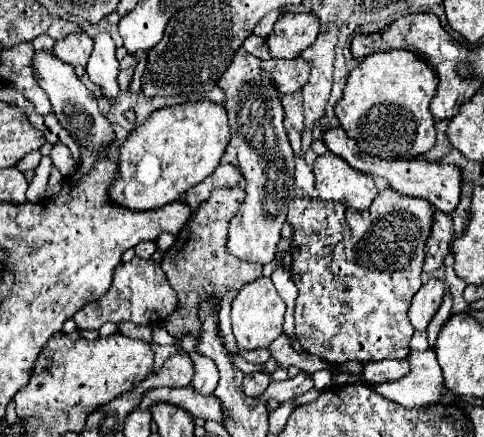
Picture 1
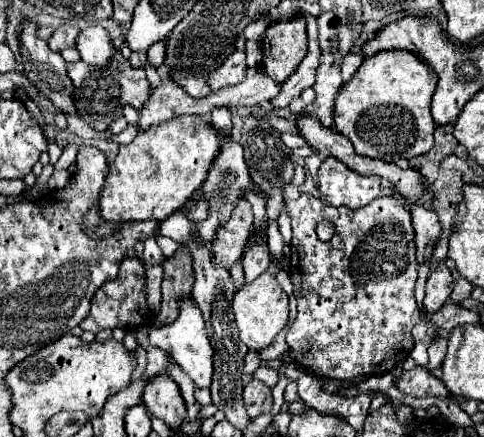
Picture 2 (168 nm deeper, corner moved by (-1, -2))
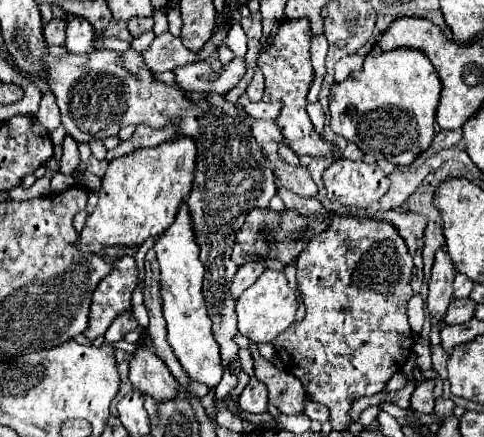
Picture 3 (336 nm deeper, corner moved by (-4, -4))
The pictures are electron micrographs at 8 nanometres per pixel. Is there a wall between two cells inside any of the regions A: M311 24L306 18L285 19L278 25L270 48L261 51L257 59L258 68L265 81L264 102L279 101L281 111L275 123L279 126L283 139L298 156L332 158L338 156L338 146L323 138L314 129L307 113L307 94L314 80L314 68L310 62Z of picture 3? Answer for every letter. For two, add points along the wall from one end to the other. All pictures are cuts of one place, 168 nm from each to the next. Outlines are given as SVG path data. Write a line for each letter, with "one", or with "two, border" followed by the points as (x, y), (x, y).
A: one

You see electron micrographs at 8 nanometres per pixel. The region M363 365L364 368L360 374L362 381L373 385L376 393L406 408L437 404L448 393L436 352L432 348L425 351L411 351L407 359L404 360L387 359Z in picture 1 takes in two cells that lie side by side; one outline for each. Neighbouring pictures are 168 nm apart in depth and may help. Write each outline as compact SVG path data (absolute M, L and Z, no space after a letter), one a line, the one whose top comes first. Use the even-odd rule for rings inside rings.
M432 348L411 351L407 361L409 372L395 382L374 384L376 393L410 409L440 402L448 389L436 352Z
M387 359L377 362L364 363L360 377L368 385L380 384L385 382L395 382L409 372L407 359L396 360Z

